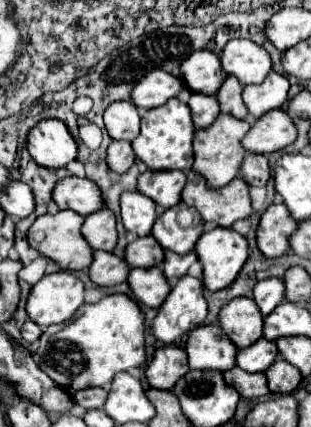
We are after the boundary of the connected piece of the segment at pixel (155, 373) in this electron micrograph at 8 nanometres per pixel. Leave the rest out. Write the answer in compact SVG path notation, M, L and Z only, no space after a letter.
M161 346L155 350L153 360L147 366L145 378L151 388L157 390L171 390L177 378L189 372L187 354L179 346Z

